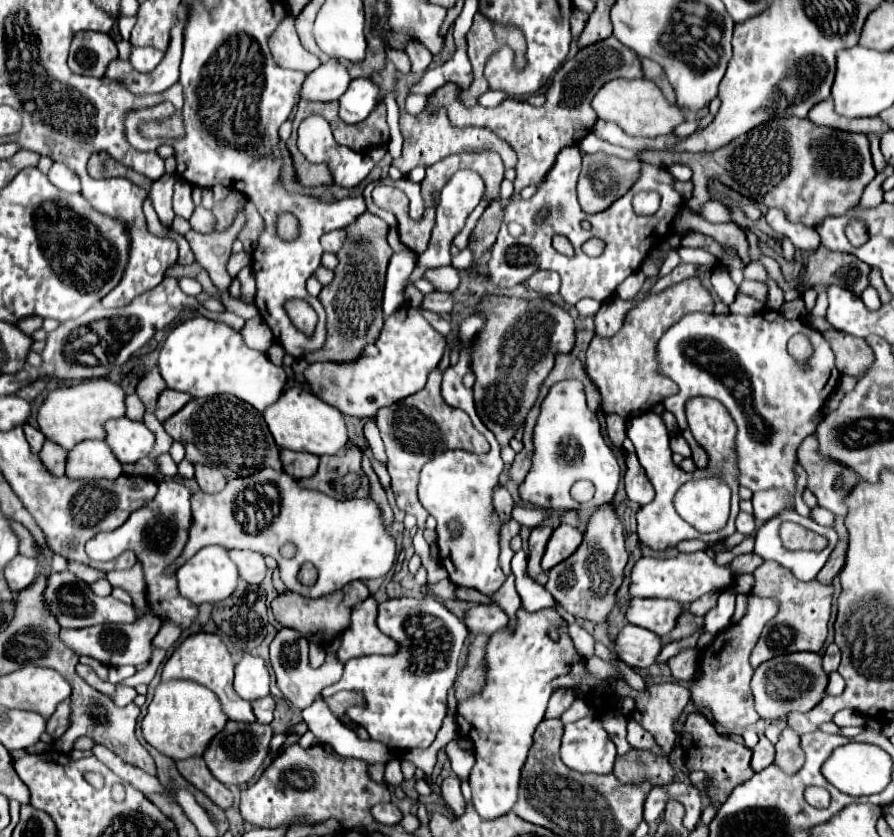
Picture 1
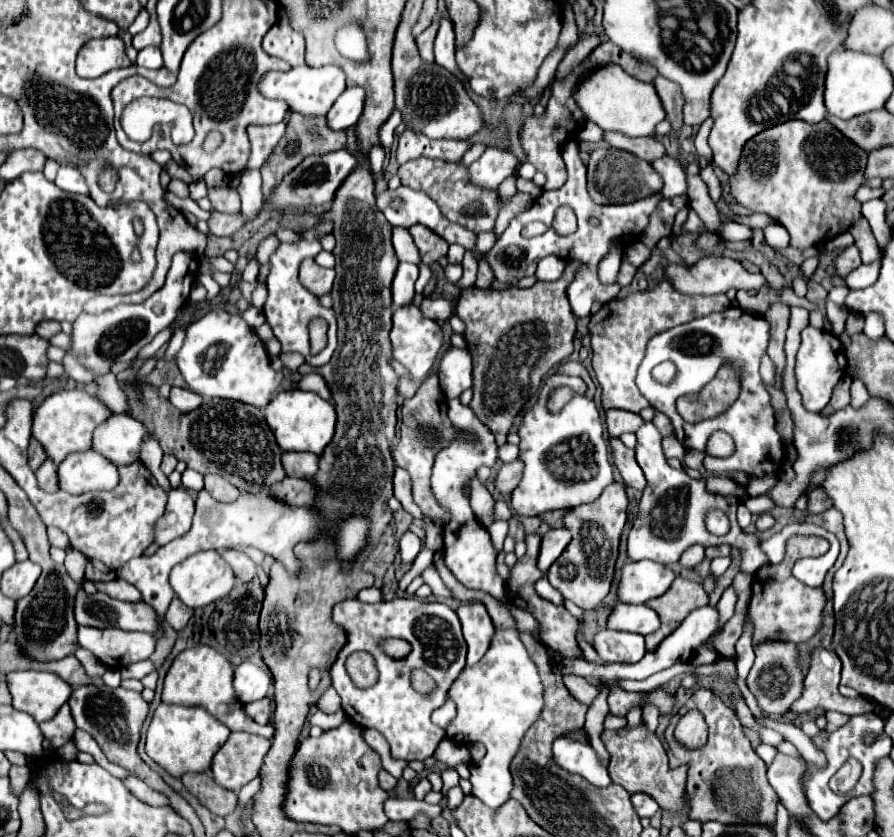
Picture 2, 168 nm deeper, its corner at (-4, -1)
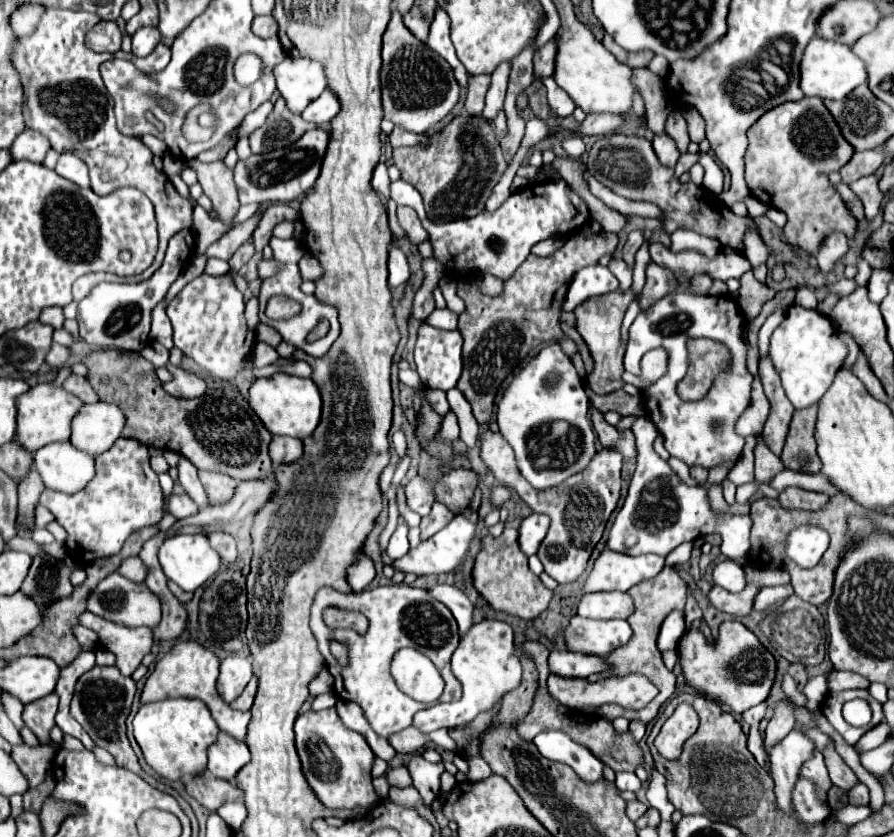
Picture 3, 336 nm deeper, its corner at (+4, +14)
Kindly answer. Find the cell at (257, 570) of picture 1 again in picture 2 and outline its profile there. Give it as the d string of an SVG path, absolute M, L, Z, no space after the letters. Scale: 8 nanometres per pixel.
M226 549L226 551L222 551L222 557L232 567L238 581L248 583L256 575L256 565L248 555L244 555L240 551L234 551L234 549Z

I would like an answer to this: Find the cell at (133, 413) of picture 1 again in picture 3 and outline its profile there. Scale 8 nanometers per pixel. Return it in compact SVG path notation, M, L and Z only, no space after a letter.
M68 376L66 382L62 384L68 392L76 394L82 402L98 402L98 394L94 392L94 388L90 388L90 382L84 376Z

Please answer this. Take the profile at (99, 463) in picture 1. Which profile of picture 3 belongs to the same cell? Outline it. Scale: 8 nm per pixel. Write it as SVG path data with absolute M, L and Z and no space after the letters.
M54 442L34 454L34 466L46 488L74 494L94 478L96 456L74 448L70 442Z

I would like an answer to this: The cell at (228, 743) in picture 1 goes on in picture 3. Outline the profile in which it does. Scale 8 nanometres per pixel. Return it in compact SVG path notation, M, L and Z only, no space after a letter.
M220 732L216 742L208 748L208 772L222 780L232 780L242 766L250 762L246 742L234 740L230 734Z

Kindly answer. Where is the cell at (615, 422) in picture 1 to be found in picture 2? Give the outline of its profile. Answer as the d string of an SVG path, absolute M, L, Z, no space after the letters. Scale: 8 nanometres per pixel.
M608 409L606 411L606 429L610 437L620 437L626 431L638 431L644 419L638 413L624 411L624 409Z

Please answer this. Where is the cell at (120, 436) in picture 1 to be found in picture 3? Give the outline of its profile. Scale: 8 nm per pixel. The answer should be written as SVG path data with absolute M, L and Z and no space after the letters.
M84 404L84 408L80 408L72 420L70 442L80 450L90 452L92 456L98 456L110 450L114 440L122 436L124 422L126 418L116 404Z

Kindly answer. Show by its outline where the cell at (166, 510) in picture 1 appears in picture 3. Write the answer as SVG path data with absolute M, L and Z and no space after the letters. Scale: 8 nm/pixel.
M170 494L166 498L166 506L168 506L168 514L172 514L174 518L186 518L198 512L198 506L190 500L188 494Z

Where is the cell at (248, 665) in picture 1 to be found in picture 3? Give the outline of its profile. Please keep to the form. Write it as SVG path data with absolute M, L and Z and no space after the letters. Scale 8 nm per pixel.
M230 654L220 664L220 676L218 676L218 692L226 702L232 702L238 694L242 694L242 688L250 682L252 676L252 660L240 654Z

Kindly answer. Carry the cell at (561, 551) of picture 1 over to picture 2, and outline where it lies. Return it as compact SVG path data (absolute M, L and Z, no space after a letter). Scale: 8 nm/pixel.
M550 529L546 535L542 535L540 543L540 555L538 555L538 569L548 571L548 567L560 557L560 553L570 543L570 531L562 529Z

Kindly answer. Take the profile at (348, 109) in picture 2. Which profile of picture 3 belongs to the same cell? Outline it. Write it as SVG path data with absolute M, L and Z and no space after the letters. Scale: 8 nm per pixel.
M326 88L304 112L302 112L302 118L306 122L312 122L312 124L318 124L318 126L324 126L328 124L340 110L340 100L338 96L334 96L334 92L330 92L330 88Z

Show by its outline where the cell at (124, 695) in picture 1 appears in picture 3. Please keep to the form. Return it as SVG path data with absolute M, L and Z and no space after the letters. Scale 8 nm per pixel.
M84 612L78 622L98 634L100 648L116 654L118 668L124 676L132 676L154 642L150 628L126 628L122 624L108 622L106 618L98 618L92 612Z

